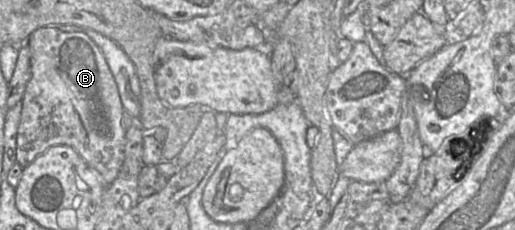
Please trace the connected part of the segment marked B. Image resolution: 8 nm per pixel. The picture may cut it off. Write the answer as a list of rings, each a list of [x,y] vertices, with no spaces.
[[[54,26],[36,29],[25,45],[30,50],[31,78],[22,99],[16,163],[23,168],[27,167],[48,148],[65,145],[77,151],[87,165],[99,174],[103,183],[112,183],[124,161],[125,110],[118,86],[102,51],[86,33],[66,32]]]

